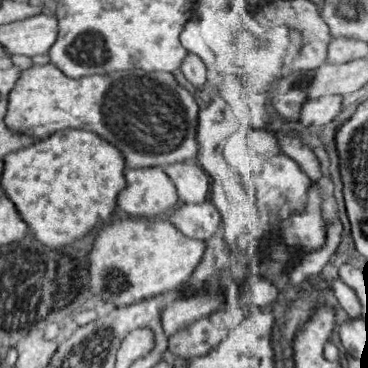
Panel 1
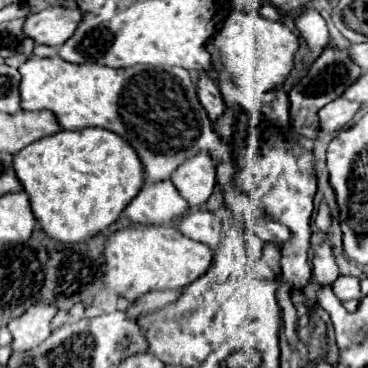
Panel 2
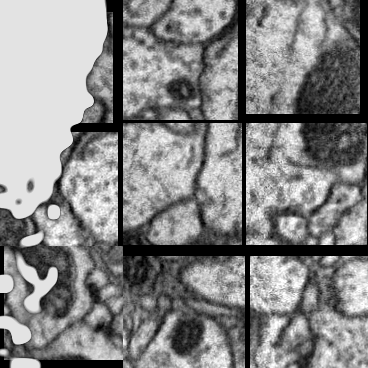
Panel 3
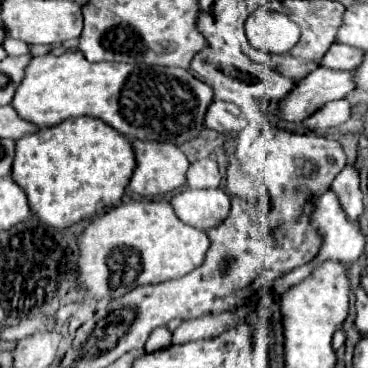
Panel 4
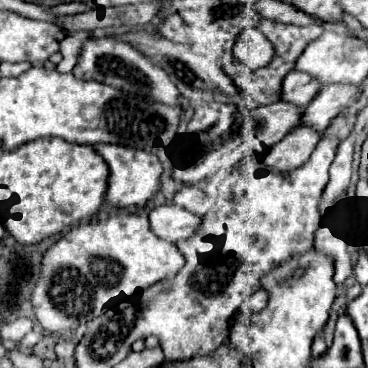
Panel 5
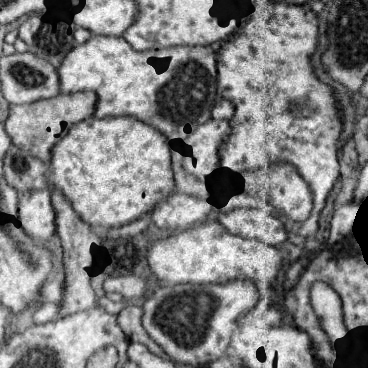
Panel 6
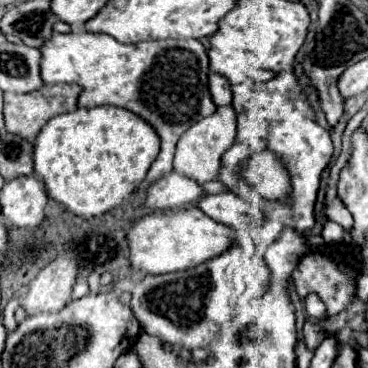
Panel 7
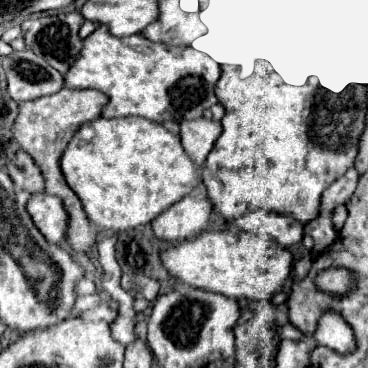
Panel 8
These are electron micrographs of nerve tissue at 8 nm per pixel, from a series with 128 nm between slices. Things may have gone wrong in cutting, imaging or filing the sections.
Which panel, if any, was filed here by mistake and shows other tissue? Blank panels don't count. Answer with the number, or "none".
none

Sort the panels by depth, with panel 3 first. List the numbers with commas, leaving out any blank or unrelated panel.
3, 8, 6, 7, 2, 1, 4, 5

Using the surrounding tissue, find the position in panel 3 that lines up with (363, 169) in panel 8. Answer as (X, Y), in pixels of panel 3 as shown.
(362, 168)

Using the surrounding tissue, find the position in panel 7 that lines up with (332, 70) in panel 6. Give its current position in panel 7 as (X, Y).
(325, 59)

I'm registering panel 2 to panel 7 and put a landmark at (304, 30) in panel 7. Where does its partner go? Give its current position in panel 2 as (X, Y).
(300, 56)

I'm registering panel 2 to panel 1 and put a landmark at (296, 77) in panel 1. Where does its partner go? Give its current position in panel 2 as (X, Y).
(304, 86)

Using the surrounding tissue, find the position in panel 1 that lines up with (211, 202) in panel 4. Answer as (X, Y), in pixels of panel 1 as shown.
(197, 212)

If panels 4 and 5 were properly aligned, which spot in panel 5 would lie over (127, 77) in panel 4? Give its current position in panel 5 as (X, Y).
(109, 95)

